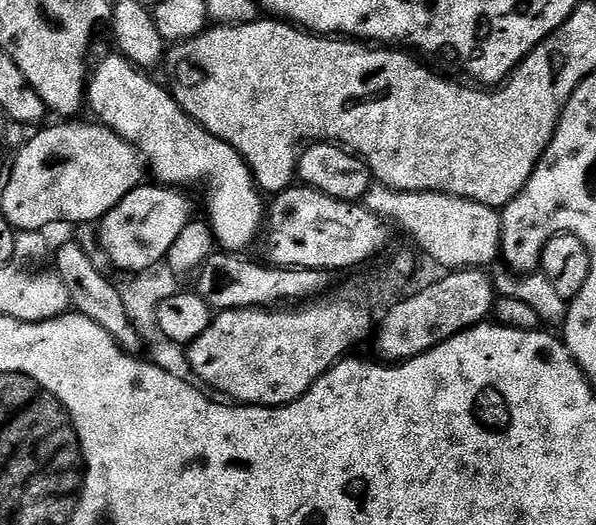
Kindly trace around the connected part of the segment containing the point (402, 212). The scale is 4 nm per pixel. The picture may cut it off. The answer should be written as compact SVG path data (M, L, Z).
M381 184L369 188L364 206L380 219L394 220L414 238L421 250L445 271L489 267L500 256L501 213L473 200L441 192L394 191Z

